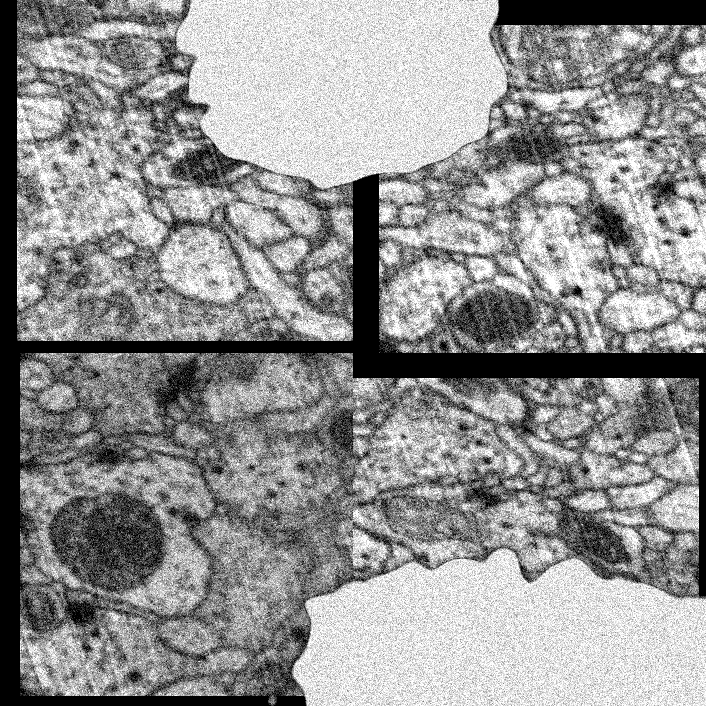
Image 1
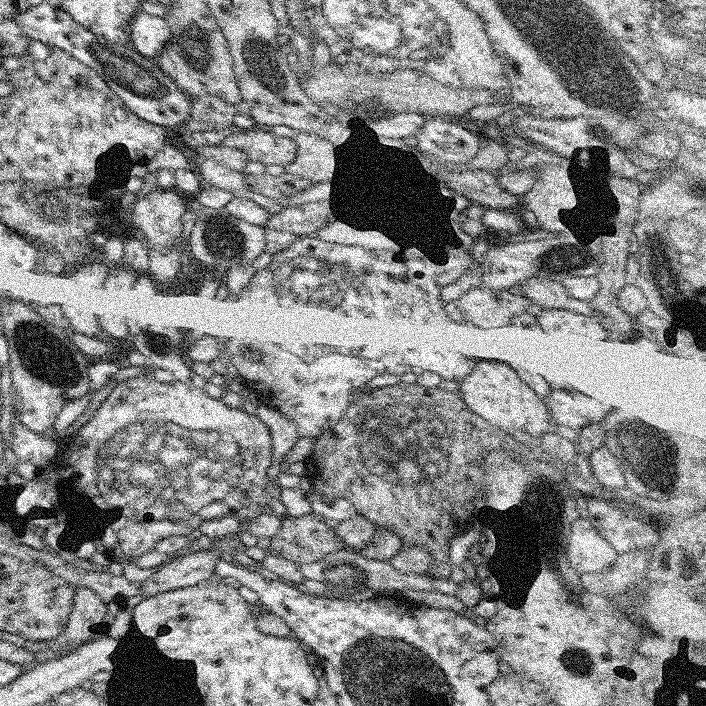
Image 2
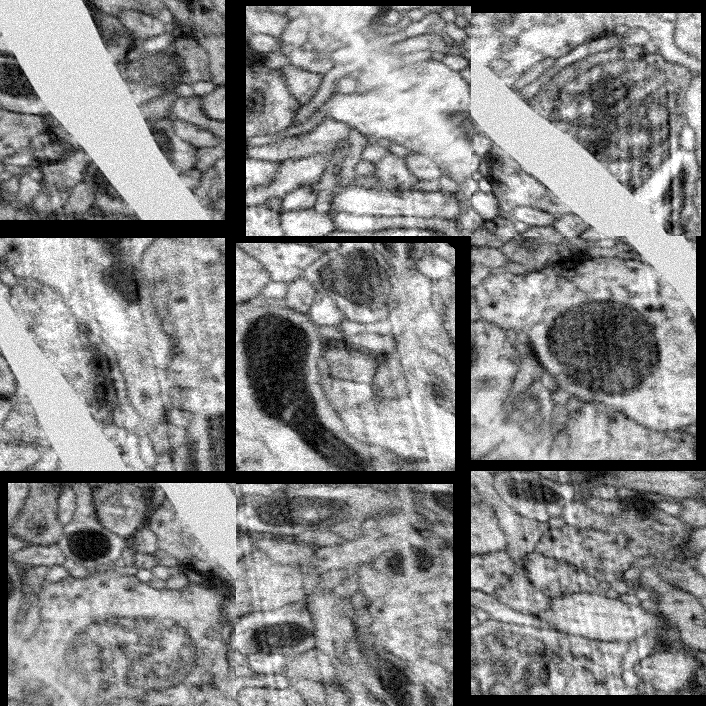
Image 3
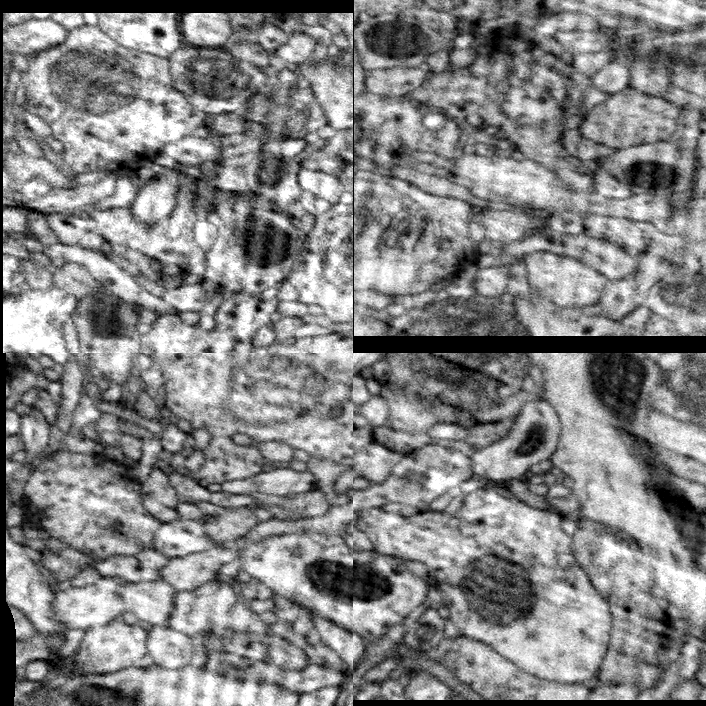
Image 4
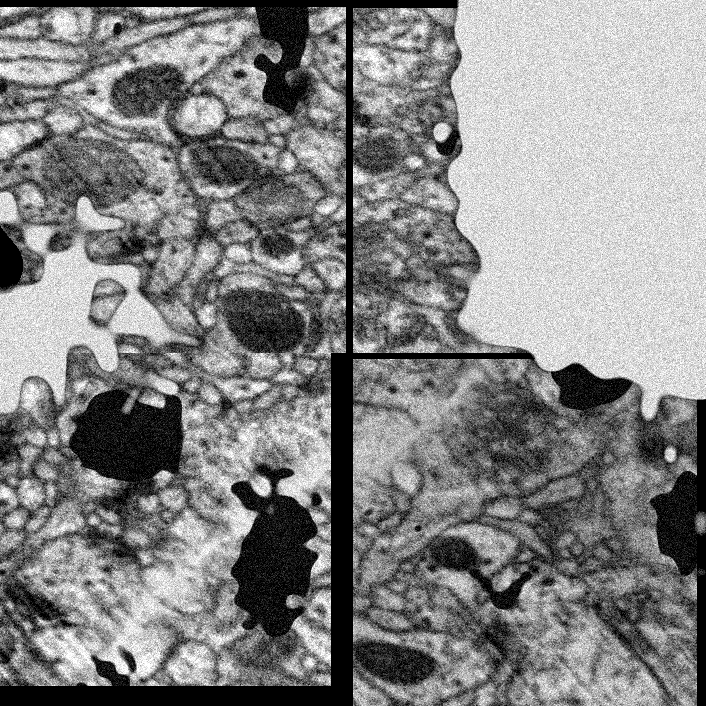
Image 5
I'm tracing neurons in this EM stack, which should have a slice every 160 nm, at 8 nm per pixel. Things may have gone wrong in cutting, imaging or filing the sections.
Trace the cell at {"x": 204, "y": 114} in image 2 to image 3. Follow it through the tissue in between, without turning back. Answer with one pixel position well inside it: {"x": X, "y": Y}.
{"x": 140, "y": 26}

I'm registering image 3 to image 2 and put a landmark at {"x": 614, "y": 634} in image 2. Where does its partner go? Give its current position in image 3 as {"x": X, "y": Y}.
{"x": 373, "y": 464}

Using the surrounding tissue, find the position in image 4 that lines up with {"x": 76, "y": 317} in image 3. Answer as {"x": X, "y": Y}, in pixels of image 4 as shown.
{"x": 647, "y": 577}

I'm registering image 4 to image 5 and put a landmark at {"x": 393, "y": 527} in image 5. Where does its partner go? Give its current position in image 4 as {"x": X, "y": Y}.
{"x": 354, "y": 446}

